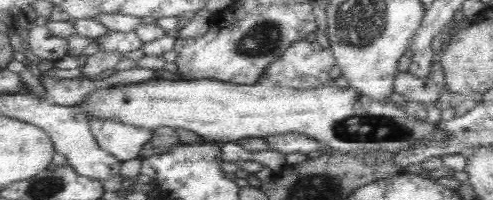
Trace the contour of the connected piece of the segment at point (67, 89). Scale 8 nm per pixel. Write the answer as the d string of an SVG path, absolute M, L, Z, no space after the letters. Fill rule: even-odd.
M43 72L39 77L43 87L46 89L46 96L50 102L57 106L72 107L82 103L86 96L94 93L94 79L75 78L71 80L56 80Z

